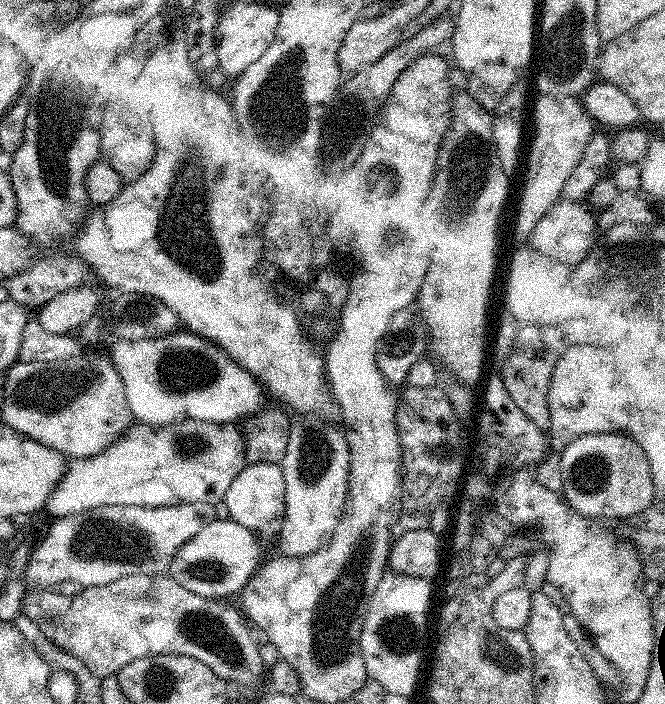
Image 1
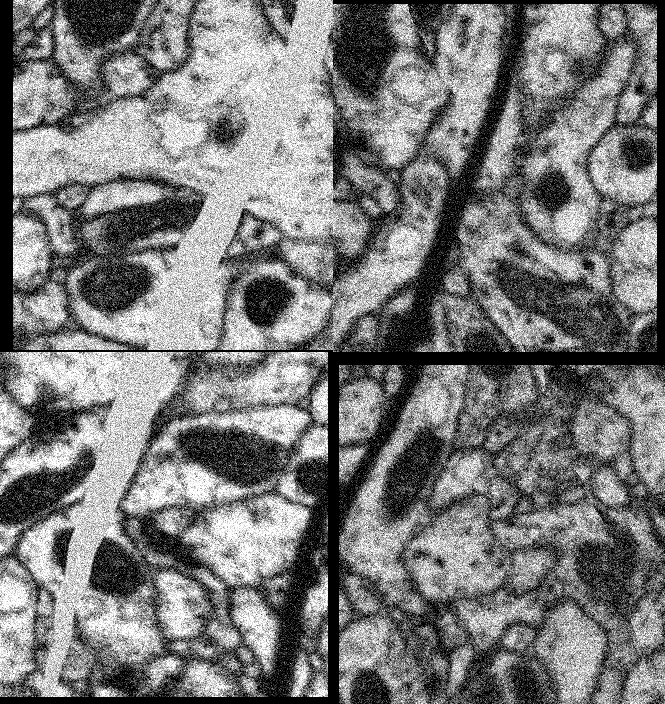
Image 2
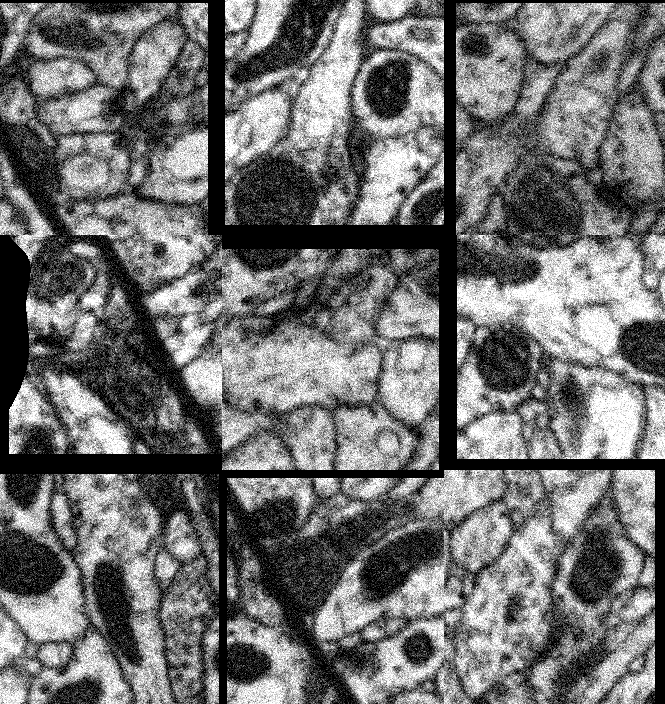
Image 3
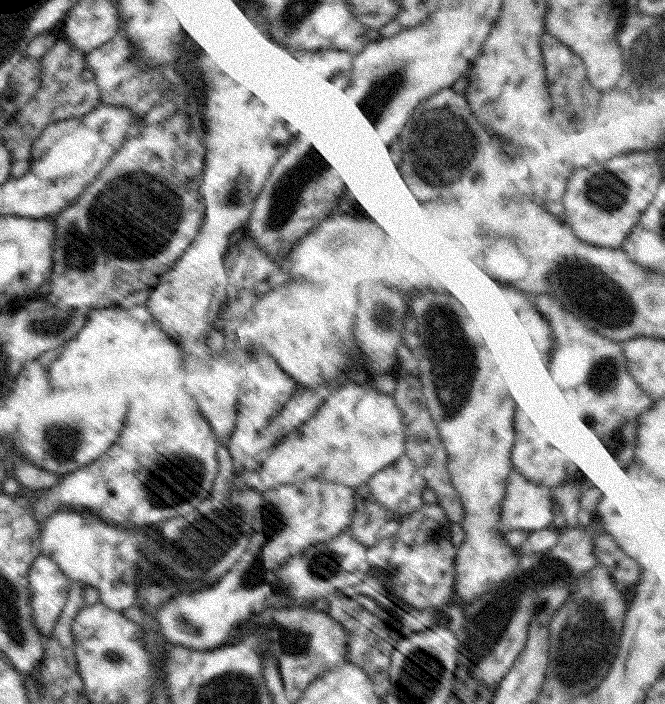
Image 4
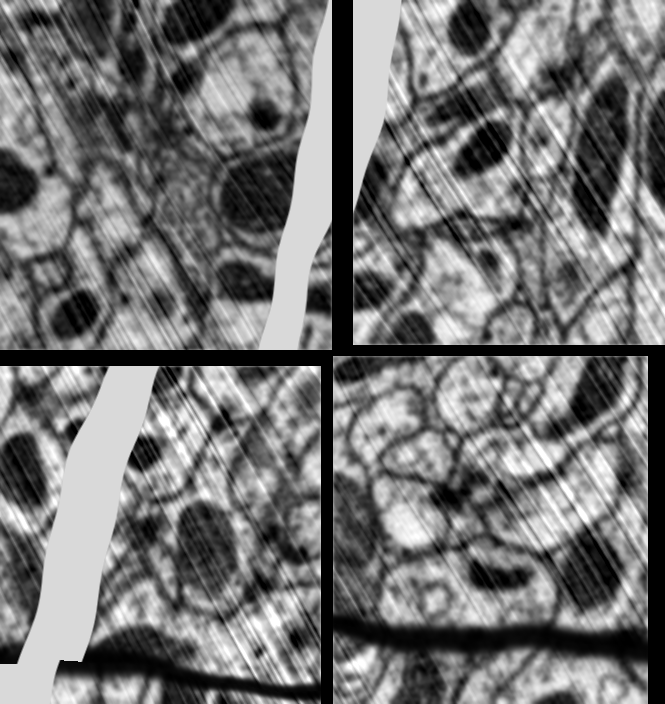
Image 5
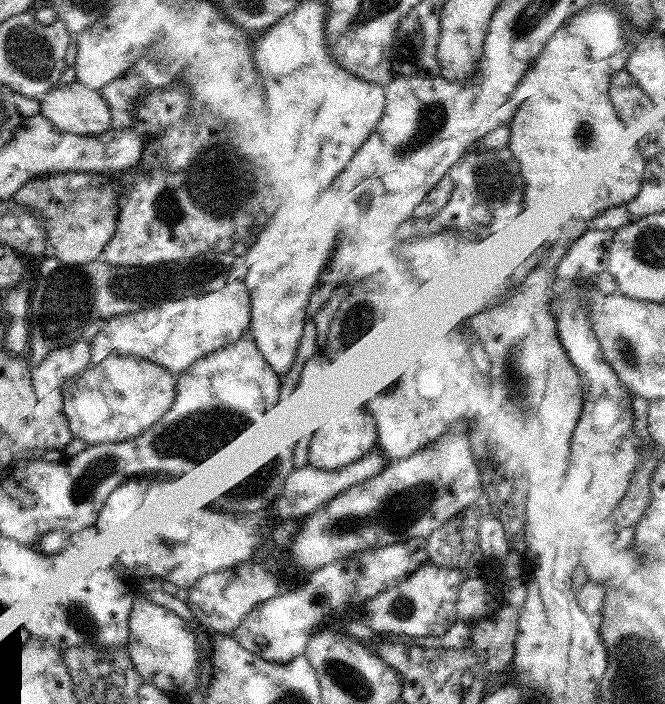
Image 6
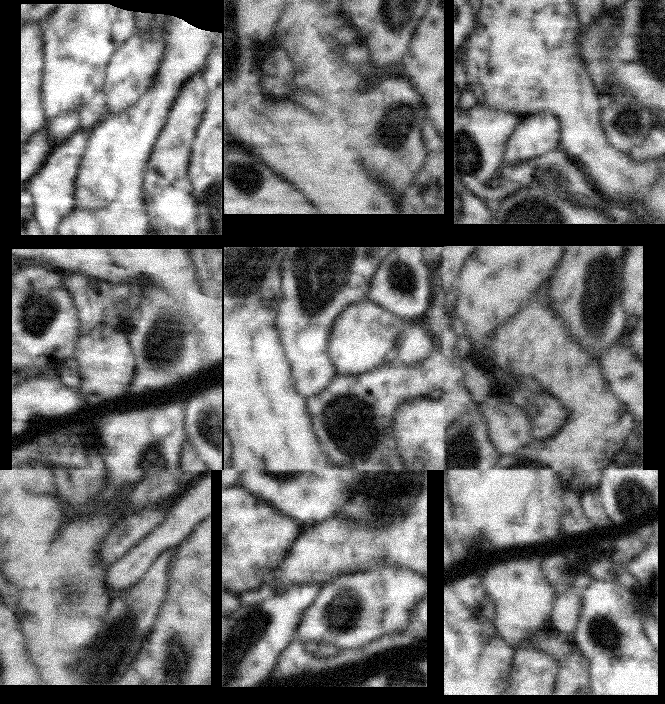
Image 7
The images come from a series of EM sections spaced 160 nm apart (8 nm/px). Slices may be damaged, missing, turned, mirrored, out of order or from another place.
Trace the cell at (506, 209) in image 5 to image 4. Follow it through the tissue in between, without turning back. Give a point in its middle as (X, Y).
(287, 520)

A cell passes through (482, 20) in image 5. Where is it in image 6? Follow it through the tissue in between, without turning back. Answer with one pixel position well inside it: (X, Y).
(347, 432)

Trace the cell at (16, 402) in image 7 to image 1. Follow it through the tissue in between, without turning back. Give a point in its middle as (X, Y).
(218, 561)

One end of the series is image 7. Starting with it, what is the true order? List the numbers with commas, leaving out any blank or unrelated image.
7, 1, 2, 6, 4, 3, 5

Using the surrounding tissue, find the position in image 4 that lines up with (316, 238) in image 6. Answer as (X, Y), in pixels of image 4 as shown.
(215, 283)

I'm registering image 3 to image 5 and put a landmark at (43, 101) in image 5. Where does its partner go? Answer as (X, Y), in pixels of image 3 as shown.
(65, 482)

